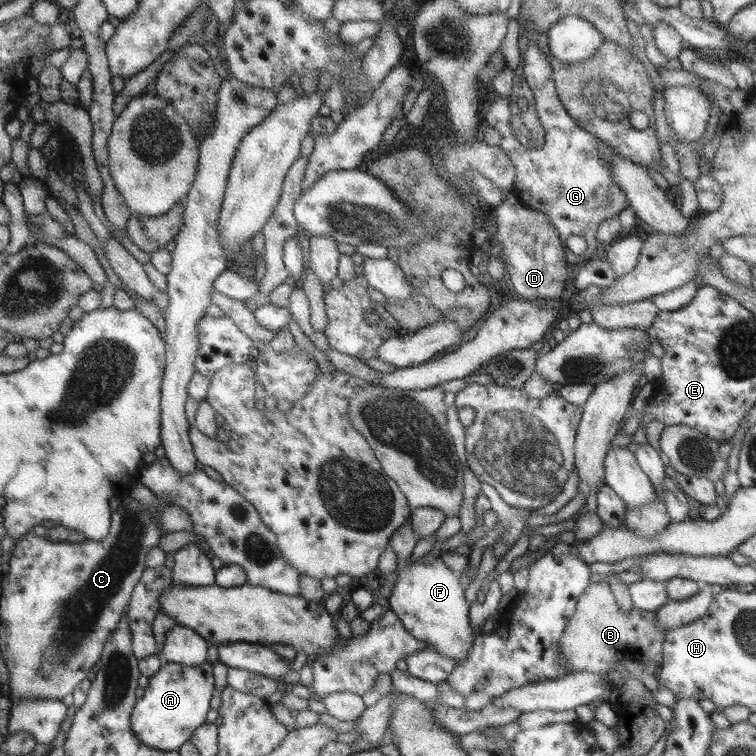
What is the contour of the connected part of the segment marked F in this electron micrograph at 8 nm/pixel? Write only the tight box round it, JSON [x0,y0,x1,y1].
[389,557,474,664]

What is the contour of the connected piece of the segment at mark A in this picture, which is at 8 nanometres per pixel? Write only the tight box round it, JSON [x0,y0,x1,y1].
[130,661,217,751]

